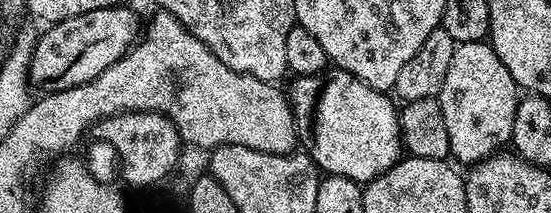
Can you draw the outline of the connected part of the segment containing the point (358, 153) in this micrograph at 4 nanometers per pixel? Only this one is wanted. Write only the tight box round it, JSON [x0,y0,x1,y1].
[288,68,403,184]

